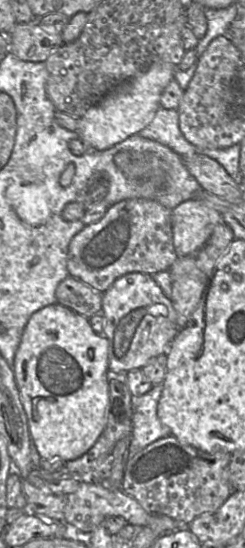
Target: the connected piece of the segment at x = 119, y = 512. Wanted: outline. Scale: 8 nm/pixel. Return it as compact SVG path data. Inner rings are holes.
M80 482L77 489L67 495L67 503L64 509L65 523L70 524L82 532L93 532L109 516L120 516L128 524L136 526L148 526L149 516L159 514L149 514L131 496L121 489L104 487L100 483Z

